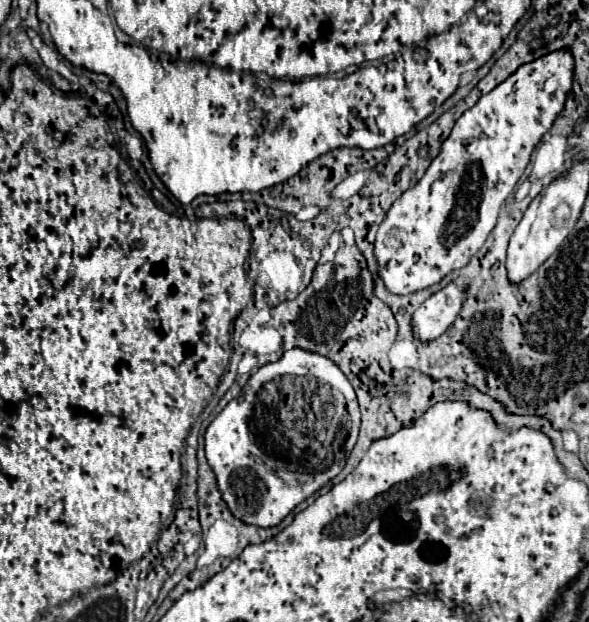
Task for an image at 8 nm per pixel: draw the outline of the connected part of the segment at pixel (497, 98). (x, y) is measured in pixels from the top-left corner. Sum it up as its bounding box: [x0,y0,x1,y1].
[374,49,572,295]

